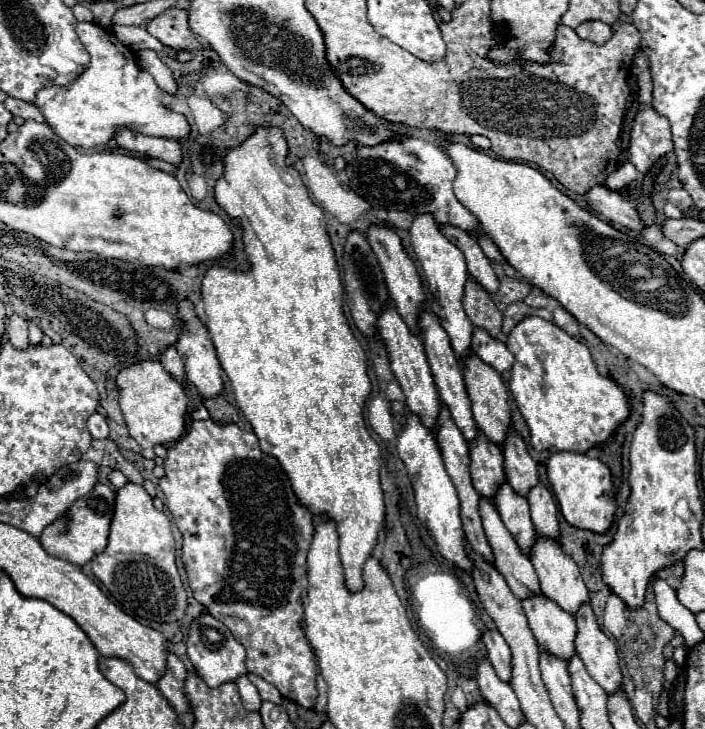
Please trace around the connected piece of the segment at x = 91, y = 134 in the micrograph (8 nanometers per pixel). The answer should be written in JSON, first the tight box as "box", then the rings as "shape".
{"box":[35,22,189,148],"shape":[[[79,22],[77,34],[91,56],[89,68],[69,88],[43,88],[35,102],[49,128],[53,128],[57,136],[71,146],[95,148],[113,138],[115,126],[125,126],[145,136],[163,136],[173,140],[185,138],[189,134],[185,116],[171,114],[163,106],[161,98],[165,92],[155,84],[153,76],[137,64],[131,48],[119,42],[113,32],[93,22]]]}

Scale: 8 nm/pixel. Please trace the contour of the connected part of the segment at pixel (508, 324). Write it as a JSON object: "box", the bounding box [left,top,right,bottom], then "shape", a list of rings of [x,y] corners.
{"box":[503,302,553,334],"shape":[[[513,302],[505,312],[503,312],[503,332],[509,334],[523,318],[527,316],[541,316],[545,320],[553,320],[553,314],[547,308],[529,308],[523,302]]]}

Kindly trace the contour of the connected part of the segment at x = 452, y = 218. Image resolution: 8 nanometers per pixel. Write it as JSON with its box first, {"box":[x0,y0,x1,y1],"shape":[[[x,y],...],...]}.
{"box":[345,138,479,234],"shape":[[[419,138],[391,140],[379,146],[359,146],[357,158],[345,168],[351,188],[371,204],[371,208],[405,210],[411,214],[433,214],[439,224],[449,224],[465,230],[467,234],[477,232],[479,220],[455,198],[453,180],[457,170],[451,158],[435,144]]]}

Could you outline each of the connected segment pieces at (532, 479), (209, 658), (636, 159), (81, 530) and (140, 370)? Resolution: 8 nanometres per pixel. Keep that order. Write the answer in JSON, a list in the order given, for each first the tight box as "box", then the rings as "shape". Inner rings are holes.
[{"box":[503,428,537,496],"shape":[[[513,428],[507,432],[503,442],[503,458],[507,482],[517,494],[525,496],[529,488],[537,484],[537,464],[529,456],[523,438]]]},{"box":[187,612,247,688],"shape":[[[203,612],[201,616],[197,616],[191,624],[189,636],[187,636],[187,656],[193,662],[197,674],[211,688],[217,688],[229,680],[237,680],[237,676],[241,676],[241,674],[247,674],[245,664],[243,664],[245,648],[233,638],[231,630],[223,622],[213,618],[209,612]]]},{"box":[629,108,673,174],"shape":[[[645,108],[637,112],[631,128],[629,142],[629,160],[635,168],[645,174],[657,158],[673,150],[671,124],[655,108]]]},{"box":[39,484,115,566],"shape":[[[95,484],[95,488],[87,496],[75,500],[73,506],[63,516],[59,516],[53,524],[45,526],[45,530],[39,538],[43,550],[55,558],[63,558],[77,566],[91,562],[107,546],[113,506],[115,506],[115,492],[109,486]]]},{"box":[117,360,187,458],"shape":[[[143,360],[117,374],[119,406],[131,438],[139,442],[145,458],[153,458],[155,444],[173,444],[185,430],[187,396],[181,384],[161,366],[159,360]]]}]

